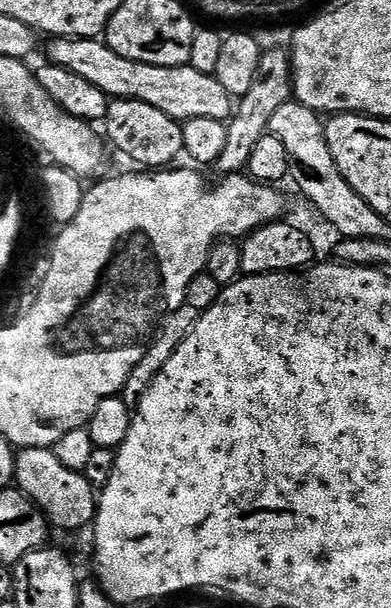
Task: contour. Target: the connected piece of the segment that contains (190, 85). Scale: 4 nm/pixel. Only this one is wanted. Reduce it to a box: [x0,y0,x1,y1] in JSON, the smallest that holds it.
[47,37,234,123]

